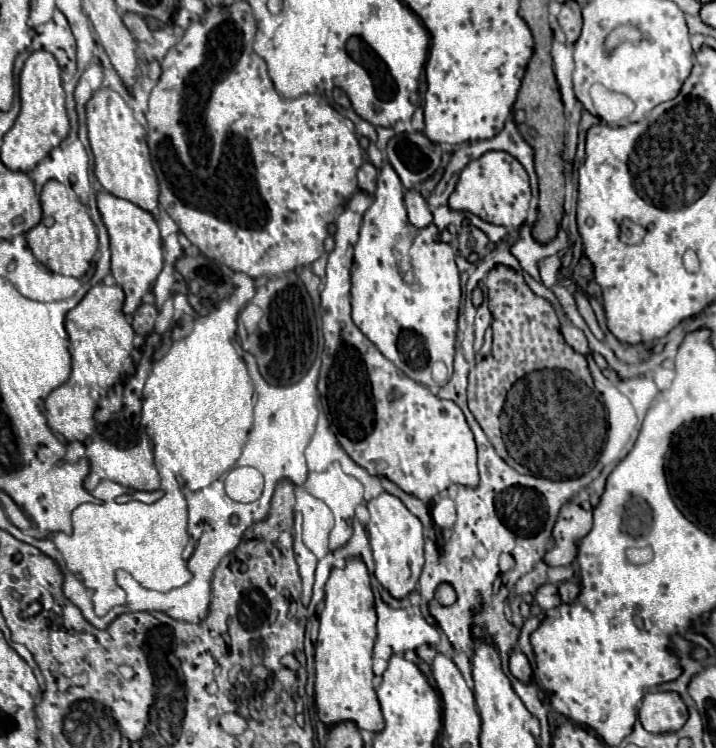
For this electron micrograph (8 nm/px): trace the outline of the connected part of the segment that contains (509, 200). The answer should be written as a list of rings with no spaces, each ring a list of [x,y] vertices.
[[[486,152],[472,160],[460,174],[460,180],[448,200],[450,210],[472,212],[478,218],[504,228],[520,228],[526,220],[530,202],[530,182],[522,164],[508,152]]]

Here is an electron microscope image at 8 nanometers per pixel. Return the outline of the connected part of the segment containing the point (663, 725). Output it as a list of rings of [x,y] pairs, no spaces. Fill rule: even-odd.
[[[648,692],[638,718],[648,732],[676,732],[688,720],[688,706],[676,692]]]

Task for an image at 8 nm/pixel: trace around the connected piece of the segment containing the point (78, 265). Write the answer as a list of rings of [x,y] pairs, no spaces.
[[[48,180],[40,192],[42,204],[42,220],[32,230],[26,232],[28,248],[32,250],[34,258],[48,266],[52,272],[82,278],[90,268],[90,260],[98,250],[98,236],[96,228],[90,220],[86,206],[78,200],[70,186],[64,186],[58,180]]]

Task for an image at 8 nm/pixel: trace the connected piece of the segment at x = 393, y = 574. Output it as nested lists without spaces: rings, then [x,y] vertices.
[[[382,492],[380,496],[372,498],[368,502],[368,538],[374,552],[376,580],[390,590],[394,598],[408,596],[420,578],[422,566],[424,566],[424,534],[422,534],[422,522],[404,506],[404,502],[388,492]]]

